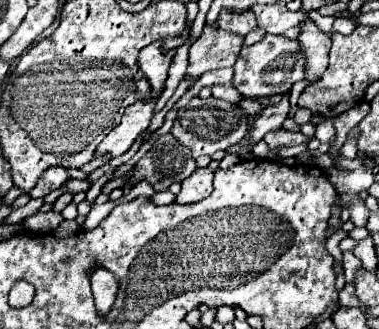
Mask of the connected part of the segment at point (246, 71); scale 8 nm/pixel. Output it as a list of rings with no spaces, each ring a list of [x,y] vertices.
[[[264,35],[262,41],[254,43],[252,47],[244,47],[234,65],[232,83],[242,97],[250,99],[268,99],[276,93],[286,95],[296,81],[304,79],[304,55],[300,45],[284,35]]]

